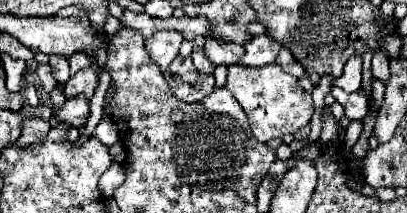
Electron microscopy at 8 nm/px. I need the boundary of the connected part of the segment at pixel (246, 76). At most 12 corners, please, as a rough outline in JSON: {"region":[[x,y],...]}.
{"region":[[276,64],[228,68],[258,142],[294,134],[312,96]]}

